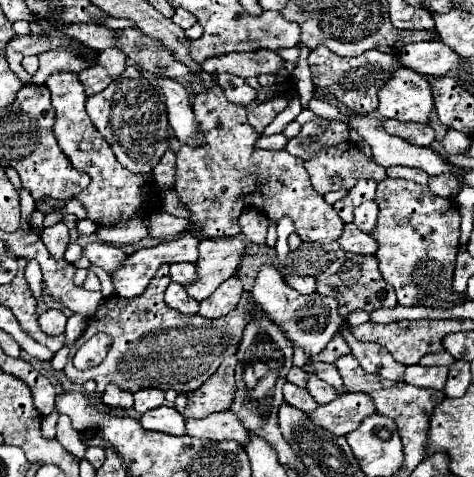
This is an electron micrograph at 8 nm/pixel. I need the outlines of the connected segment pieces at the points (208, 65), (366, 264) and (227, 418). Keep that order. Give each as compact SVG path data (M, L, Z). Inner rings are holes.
M258 50L258 52L230 52L226 56L214 56L202 62L202 70L214 76L228 72L240 78L250 78L258 74L276 74L284 68L286 60L282 60L274 50Z
M344 254L342 258L334 260L322 274L316 276L316 290L322 296L330 296L338 300L338 314L348 318L354 310L374 312L378 308L394 308L396 306L396 292L378 272L376 256L362 256L362 254Z
M232 410L210 414L200 420L186 420L186 434L208 440L234 440L240 446L246 446L250 440L250 432Z

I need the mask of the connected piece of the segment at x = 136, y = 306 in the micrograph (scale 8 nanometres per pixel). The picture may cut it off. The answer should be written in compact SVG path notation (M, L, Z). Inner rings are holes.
M162 264L154 274L148 288L134 300L126 300L120 296L110 296L88 322L88 328L82 336L92 338L98 332L112 336L112 354L104 358L102 364L88 370L76 370L72 364L72 354L78 350L78 342L70 348L66 378L72 384L84 384L86 380L94 380L98 384L96 392L104 392L108 382L116 382L118 386L134 392L138 388L174 388L176 392L190 392L200 388L220 366L220 362L228 354L236 354L238 342L242 338L242 330L250 320L250 314L242 308L236 308L224 318L210 320L200 316L184 316L174 308L164 304L164 290L170 284L170 268Z

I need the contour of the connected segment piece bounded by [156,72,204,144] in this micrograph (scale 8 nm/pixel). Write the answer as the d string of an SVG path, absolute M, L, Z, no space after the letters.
M162 72L156 74L158 84L166 96L166 108L168 108L168 122L174 130L174 134L178 136L178 140L182 144L202 144L202 136L198 130L198 122L194 120L192 114L192 106L190 106L190 96L186 92L186 88L176 82L170 80L168 76L162 76Z

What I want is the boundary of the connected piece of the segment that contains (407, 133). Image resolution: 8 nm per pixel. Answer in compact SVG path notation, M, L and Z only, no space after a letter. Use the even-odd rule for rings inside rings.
M384 120L384 130L388 134L400 136L402 140L416 146L430 146L434 142L434 130L428 124L416 122L400 122L400 120Z

